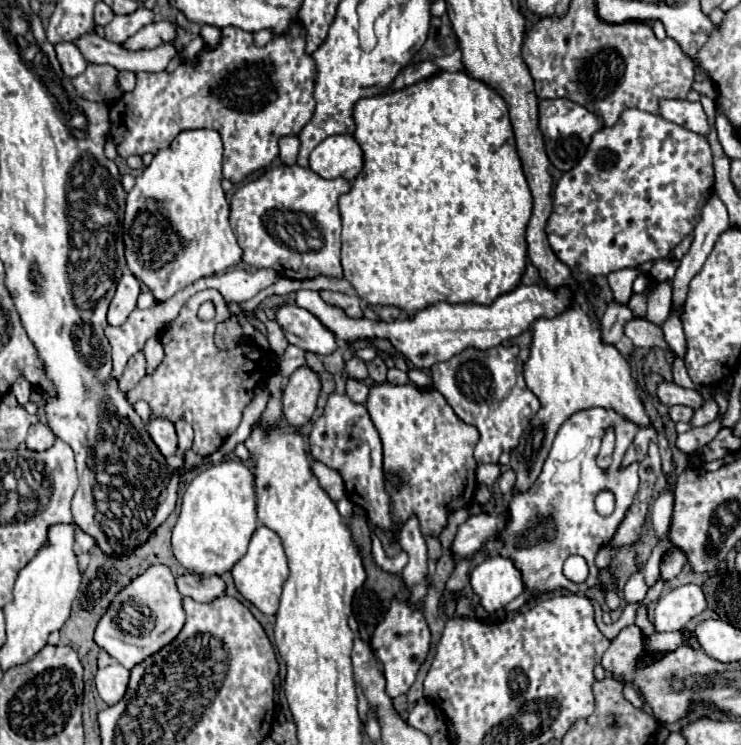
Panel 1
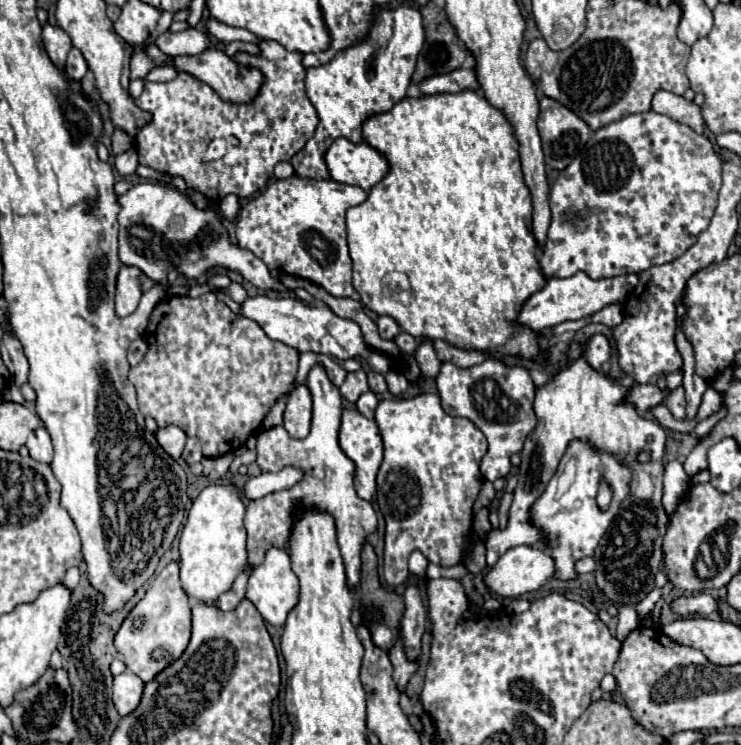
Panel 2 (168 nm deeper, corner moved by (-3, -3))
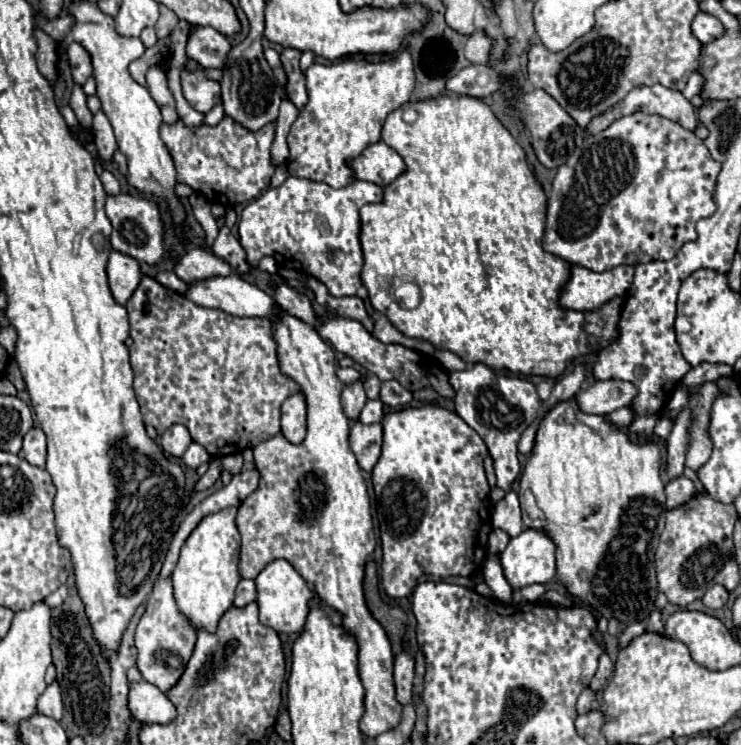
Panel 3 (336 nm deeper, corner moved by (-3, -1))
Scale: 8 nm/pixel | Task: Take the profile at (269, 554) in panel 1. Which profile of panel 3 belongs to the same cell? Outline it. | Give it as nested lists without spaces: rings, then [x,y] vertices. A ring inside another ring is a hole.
[[[276,558],[266,564],[266,568],[256,576],[256,592],[258,592],[258,608],[260,608],[260,622],[274,628],[276,632],[300,632],[306,622],[308,614],[308,600],[314,596],[312,586],[302,580],[302,576],[294,570],[288,560]]]

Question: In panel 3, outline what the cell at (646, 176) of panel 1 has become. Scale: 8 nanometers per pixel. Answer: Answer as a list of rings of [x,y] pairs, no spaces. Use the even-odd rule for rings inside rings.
[[[634,112],[630,116],[618,118],[612,126],[606,130],[584,138],[584,144],[558,168],[556,178],[552,182],[552,198],[548,202],[548,212],[546,212],[546,230],[544,230],[544,250],[566,260],[568,264],[578,264],[594,272],[602,270],[612,270],[616,266],[636,266],[640,262],[652,262],[652,260],[670,260],[676,256],[676,252],[686,244],[698,238],[696,224],[702,218],[710,218],[716,212],[716,202],[714,202],[714,190],[716,190],[716,178],[720,174],[720,162],[716,162],[706,144],[690,130],[682,128],[678,122],[672,122],[668,118],[656,116],[656,114],[646,114],[646,112]]]

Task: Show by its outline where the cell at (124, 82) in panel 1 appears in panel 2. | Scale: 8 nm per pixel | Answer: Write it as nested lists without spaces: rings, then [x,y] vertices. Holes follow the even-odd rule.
[[[164,66],[164,68],[154,68],[144,80],[152,80],[152,82],[170,82],[178,76],[178,70],[172,66]]]

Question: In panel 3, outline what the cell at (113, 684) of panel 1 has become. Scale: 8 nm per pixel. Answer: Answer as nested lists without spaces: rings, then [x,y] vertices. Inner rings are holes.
[[[146,680],[130,682],[128,710],[138,722],[166,724],[176,716],[176,708],[166,698],[166,694]]]

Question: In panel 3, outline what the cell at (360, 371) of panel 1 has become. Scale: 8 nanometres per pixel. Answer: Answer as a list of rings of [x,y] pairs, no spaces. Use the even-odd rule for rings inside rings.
[[[356,380],[348,386],[344,386],[342,390],[342,406],[344,406],[344,412],[350,420],[358,420],[360,416],[360,410],[362,406],[366,404],[366,392],[364,392],[364,384],[362,380]]]

